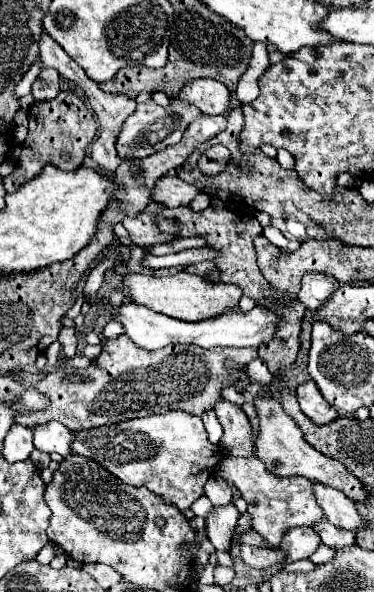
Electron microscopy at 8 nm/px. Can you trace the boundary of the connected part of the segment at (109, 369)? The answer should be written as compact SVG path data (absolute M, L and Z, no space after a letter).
M124 334L116 336L112 340L102 340L102 344L104 344L102 354L82 372L82 374L90 374L92 382L66 384L64 372L72 372L72 370L68 370L68 368L64 370L64 366L58 366L56 370L48 372L36 384L36 388L40 392L46 392L46 396L50 396L50 400L52 400L50 408L46 408L46 412L40 412L40 414L34 412L30 416L22 416L22 418L18 418L18 424L34 428L38 424L58 420L64 426L68 426L72 432L80 432L80 430L90 430L90 428L98 428L104 424L124 422L130 418L162 414L168 410L184 410L194 416L200 416L202 412L210 410L214 406L214 402L220 400L220 390L224 386L230 386L230 374L224 368L224 360L232 358L236 364L250 364L250 360L258 354L256 348L210 348L210 350L204 350L198 346L184 346L184 344L170 344L162 350L146 352L146 350L134 346Z

